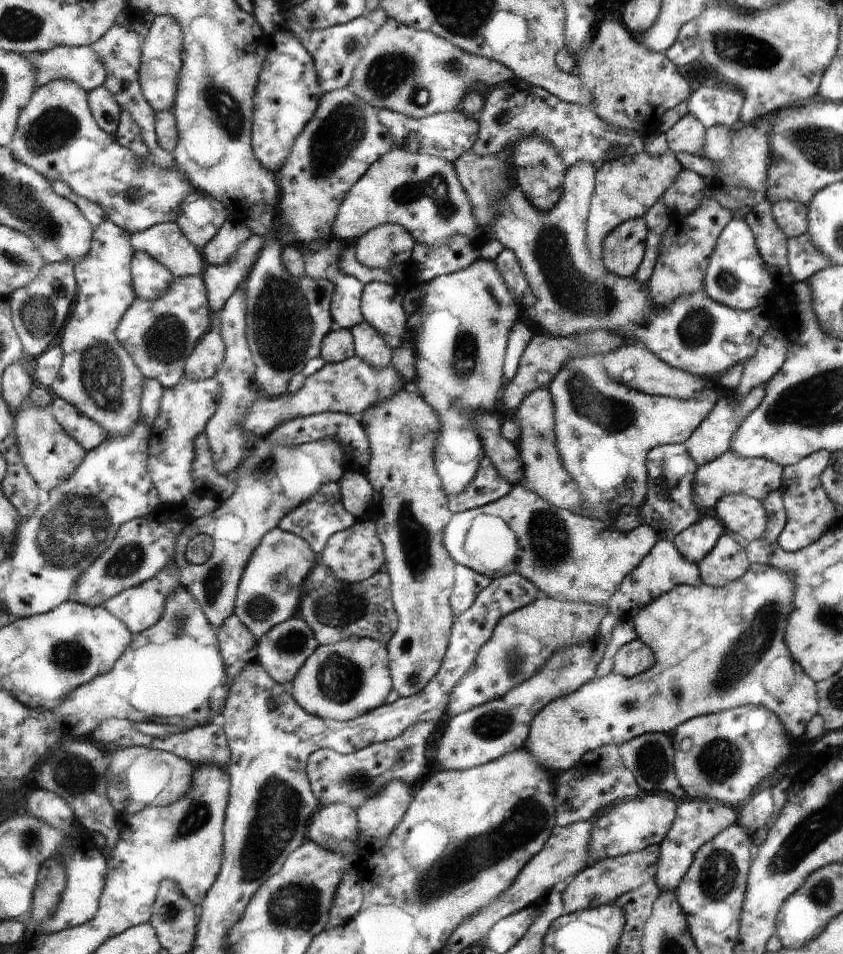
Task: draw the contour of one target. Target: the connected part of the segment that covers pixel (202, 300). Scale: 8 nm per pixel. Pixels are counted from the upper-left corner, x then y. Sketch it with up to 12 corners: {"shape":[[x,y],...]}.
{"shape":[[201,275],[140,298],[119,337],[146,378],[173,388],[210,332]]}

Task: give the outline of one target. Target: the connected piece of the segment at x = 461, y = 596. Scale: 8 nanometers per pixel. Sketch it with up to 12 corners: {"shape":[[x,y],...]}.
{"shape":[[456,565],[452,610],[470,608],[491,578]]}

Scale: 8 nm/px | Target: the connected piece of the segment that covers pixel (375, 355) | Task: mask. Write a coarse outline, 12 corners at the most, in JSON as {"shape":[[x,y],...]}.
{"shape":[[366,320],[351,329],[355,354],[377,369],[391,364],[386,339]]}

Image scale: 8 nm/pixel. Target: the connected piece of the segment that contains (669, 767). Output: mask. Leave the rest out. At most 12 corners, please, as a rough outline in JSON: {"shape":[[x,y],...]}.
{"shape":[[669,734],[618,747],[641,792],[687,798]]}

